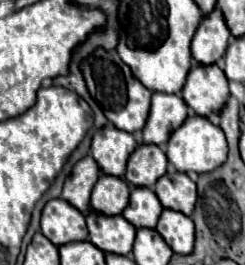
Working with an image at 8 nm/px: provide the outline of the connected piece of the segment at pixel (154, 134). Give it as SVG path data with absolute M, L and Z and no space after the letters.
M160 91L152 93L152 107L148 121L144 125L144 143L162 145L168 135L180 127L188 117L188 105L180 95L164 95Z

